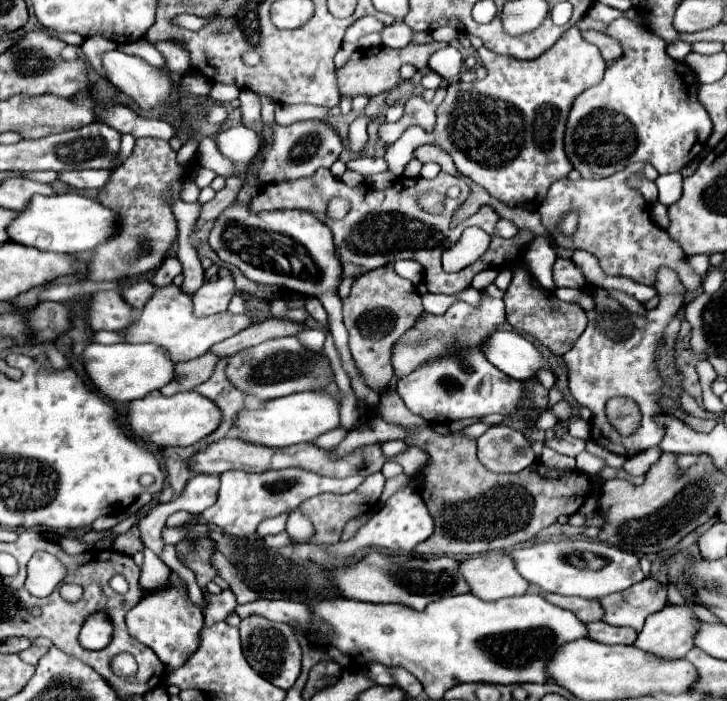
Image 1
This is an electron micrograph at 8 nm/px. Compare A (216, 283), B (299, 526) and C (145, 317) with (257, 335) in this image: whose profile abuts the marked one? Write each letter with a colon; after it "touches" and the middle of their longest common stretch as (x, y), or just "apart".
A: apart
B: apart
C: touches (232, 335)

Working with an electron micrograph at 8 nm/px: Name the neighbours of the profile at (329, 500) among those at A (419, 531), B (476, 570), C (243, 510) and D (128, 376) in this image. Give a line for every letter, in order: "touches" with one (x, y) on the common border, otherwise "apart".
A: touches (332, 543)
B: apart
C: touches (334, 493)
D: apart

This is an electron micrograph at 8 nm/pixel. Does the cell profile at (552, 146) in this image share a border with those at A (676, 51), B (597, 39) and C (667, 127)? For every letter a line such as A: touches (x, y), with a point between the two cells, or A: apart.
A: apart
B: touches (593, 45)
C: touches (568, 115)

